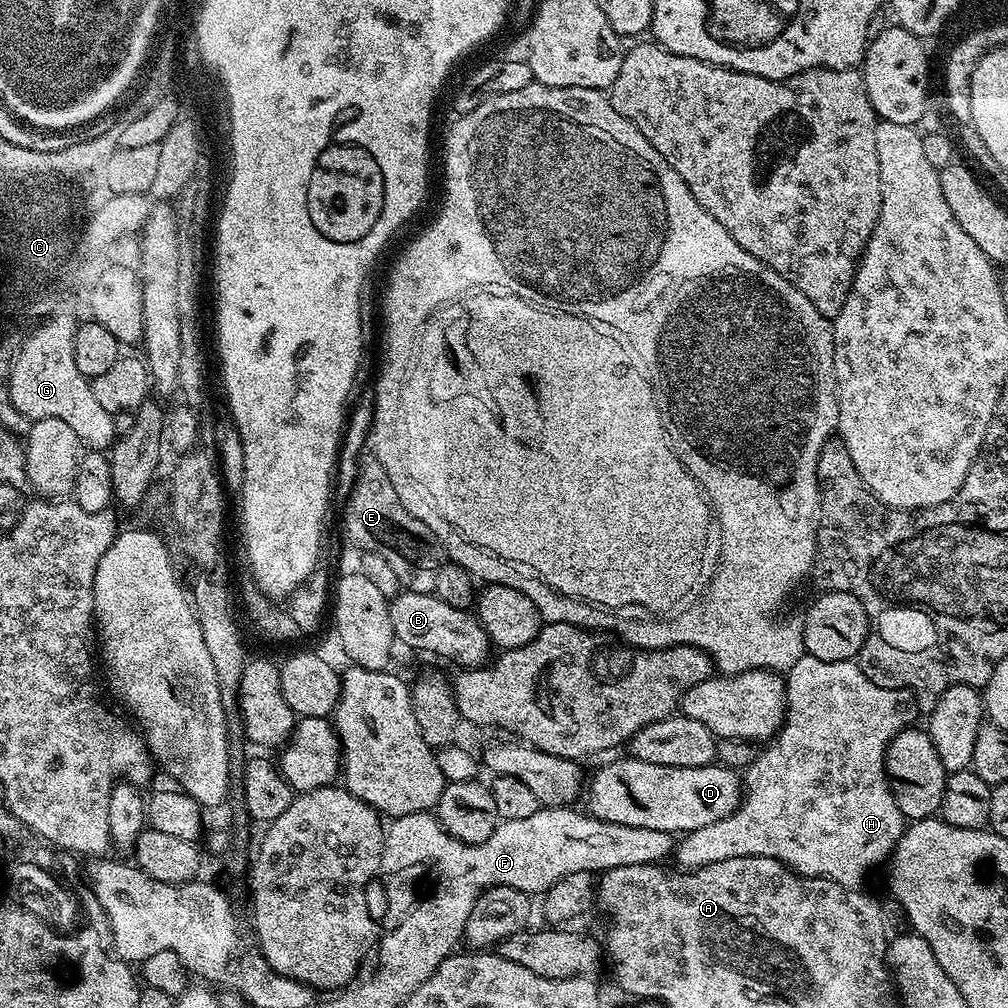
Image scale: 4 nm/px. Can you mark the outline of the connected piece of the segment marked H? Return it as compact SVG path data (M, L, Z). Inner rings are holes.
M805 654L794 662L794 666L786 673L786 683L784 686L784 697L788 707L784 713L784 725L779 732L772 737L768 748L757 755L756 760L743 773L742 776L742 796L740 804L735 812L730 813L726 818L714 822L710 826L702 826L702 830L694 830L683 837L684 840L675 845L674 860L677 860L679 867L684 870L710 866L714 862L722 862L726 858L738 858L739 856L765 856L774 858L782 862L793 872L799 872L801 876L821 876L827 880L838 882L838 886L846 886L857 890L863 889L864 879L871 874L872 868L876 868L885 863L891 857L892 851L896 849L896 844L900 841L900 835L904 833L906 827L906 817L900 813L898 802L892 793L892 787L888 785L888 776L884 772L884 755L892 741L898 733L905 728L917 723L918 709L916 699L907 688L883 688L870 678L866 678L863 667L856 660L842 660L840 662L824 662L813 656Z

